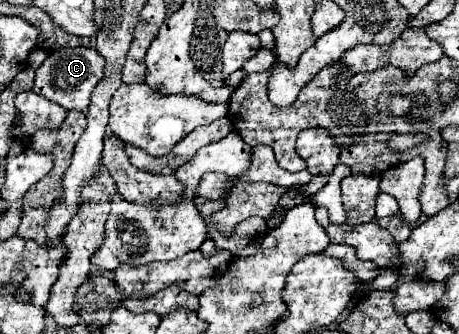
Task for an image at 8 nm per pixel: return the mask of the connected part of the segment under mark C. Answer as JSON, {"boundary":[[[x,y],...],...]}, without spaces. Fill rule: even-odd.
{"boundary":[[[61,48],[51,52],[45,58],[45,62],[35,70],[33,92],[51,102],[57,102],[67,110],[87,112],[91,92],[99,84],[103,72],[105,72],[105,60],[95,48]]]}

